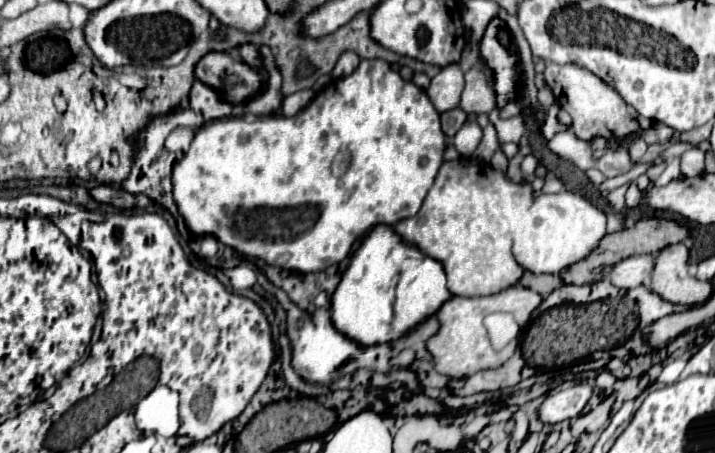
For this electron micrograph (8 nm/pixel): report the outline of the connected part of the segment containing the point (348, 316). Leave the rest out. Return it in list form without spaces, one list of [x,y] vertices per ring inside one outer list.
[[[380,224],[372,228],[354,252],[348,270],[332,294],[332,322],[358,344],[392,342],[436,314],[450,298],[442,262],[426,256],[418,246],[404,242],[392,226]]]

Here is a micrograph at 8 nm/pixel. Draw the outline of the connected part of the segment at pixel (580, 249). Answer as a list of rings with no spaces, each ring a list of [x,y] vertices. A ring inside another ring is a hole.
[[[568,190],[558,194],[540,194],[526,216],[522,234],[514,240],[512,252],[518,264],[528,272],[560,274],[590,256],[606,234],[606,214],[580,194]]]

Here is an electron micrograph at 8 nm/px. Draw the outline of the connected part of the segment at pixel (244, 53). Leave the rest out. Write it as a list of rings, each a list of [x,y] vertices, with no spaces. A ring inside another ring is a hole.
[[[246,44],[246,46],[242,46],[238,52],[240,52],[240,56],[242,56],[242,60],[244,60],[246,64],[250,64],[250,66],[256,66],[256,68],[262,68],[260,50],[258,50],[256,46],[252,46],[252,44]]]

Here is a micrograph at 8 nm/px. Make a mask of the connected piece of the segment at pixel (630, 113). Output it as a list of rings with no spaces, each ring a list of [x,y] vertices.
[[[548,62],[544,70],[544,78],[546,84],[552,88],[552,92],[556,94],[556,102],[572,116],[574,134],[584,142],[590,142],[594,138],[612,140],[620,134],[622,128],[630,130],[632,120],[640,118],[640,114],[632,106],[628,106],[614,88],[608,88],[608,84],[604,84],[598,76],[592,76],[592,72],[576,64],[558,66]]]

